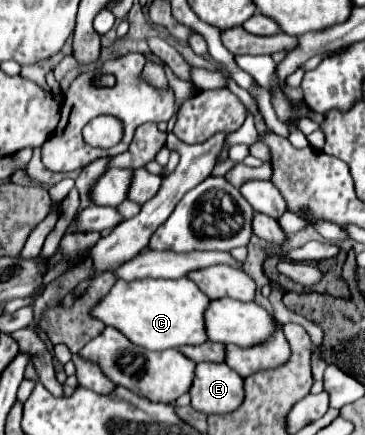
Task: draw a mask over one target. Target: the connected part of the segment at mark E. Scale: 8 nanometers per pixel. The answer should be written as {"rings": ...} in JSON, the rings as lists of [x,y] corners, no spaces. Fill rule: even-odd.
{"rings":[[[197,364],[189,390],[191,408],[211,416],[229,414],[243,404],[243,380],[227,364]]]}

